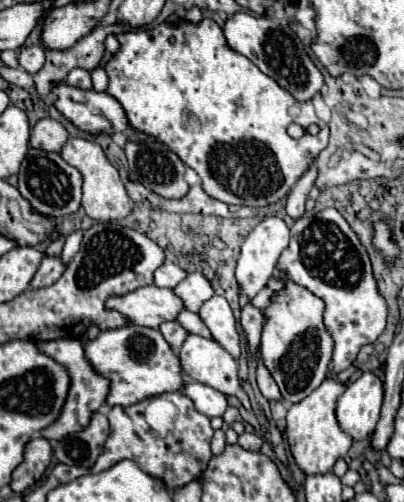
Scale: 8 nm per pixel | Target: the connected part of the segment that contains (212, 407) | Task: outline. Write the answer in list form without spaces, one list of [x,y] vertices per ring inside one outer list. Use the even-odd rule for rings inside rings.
[[[187,381],[183,385],[183,393],[193,401],[195,409],[207,417],[221,417],[227,409],[225,395],[209,385],[203,385],[197,381]]]

